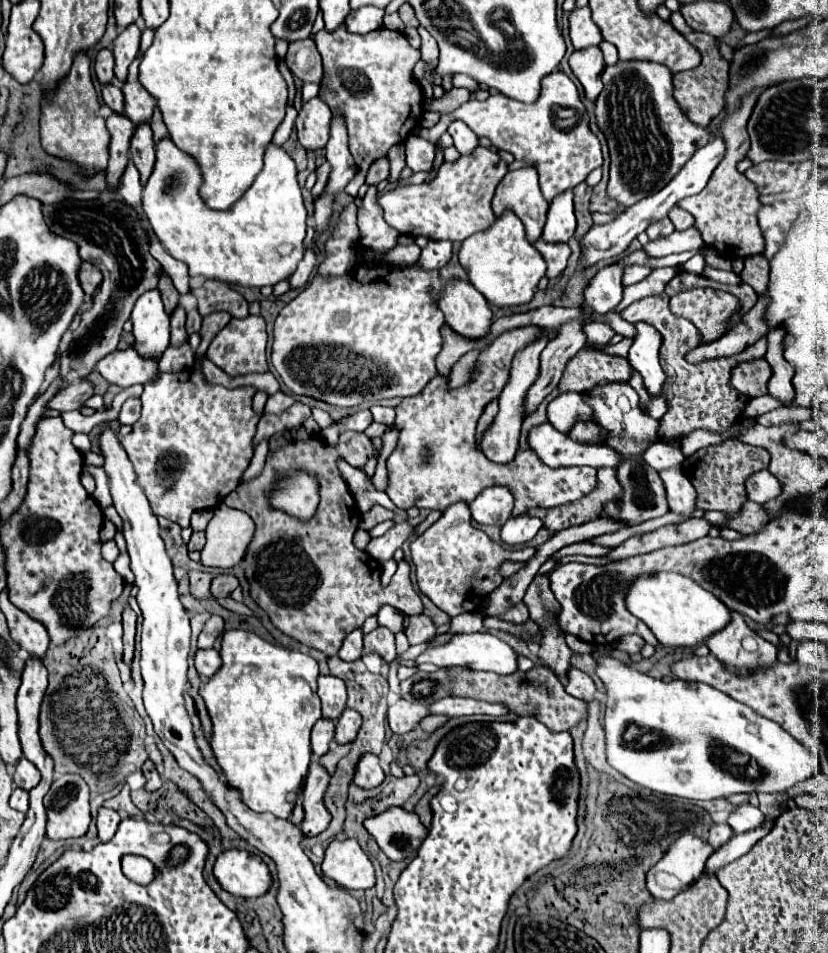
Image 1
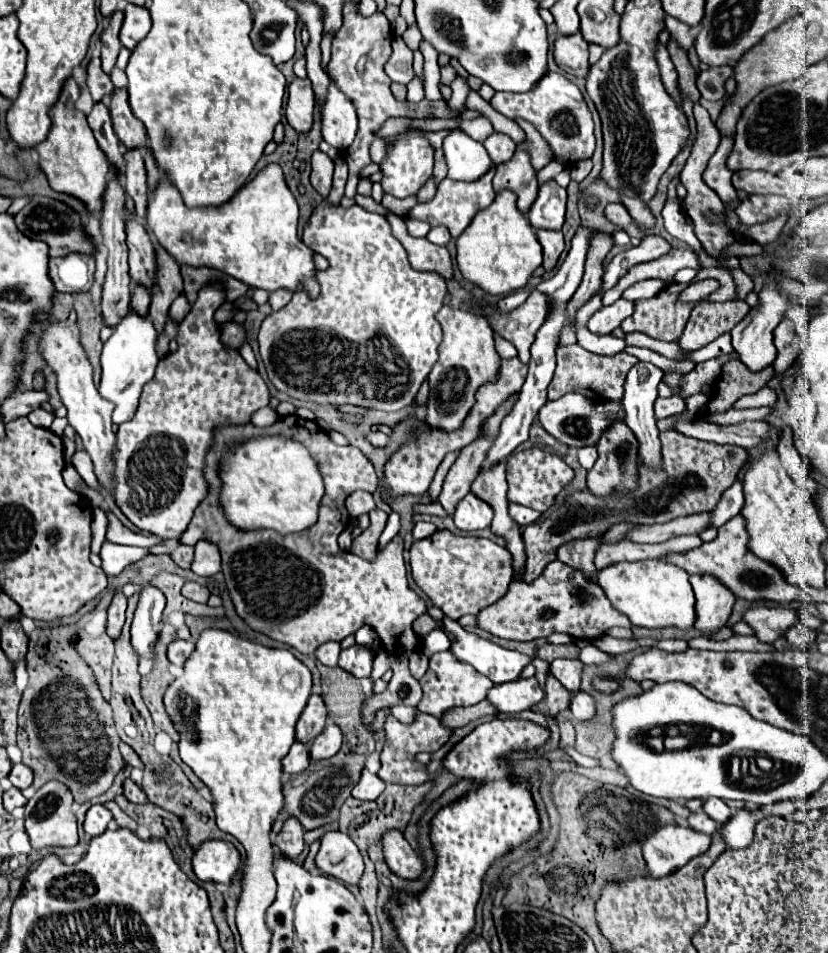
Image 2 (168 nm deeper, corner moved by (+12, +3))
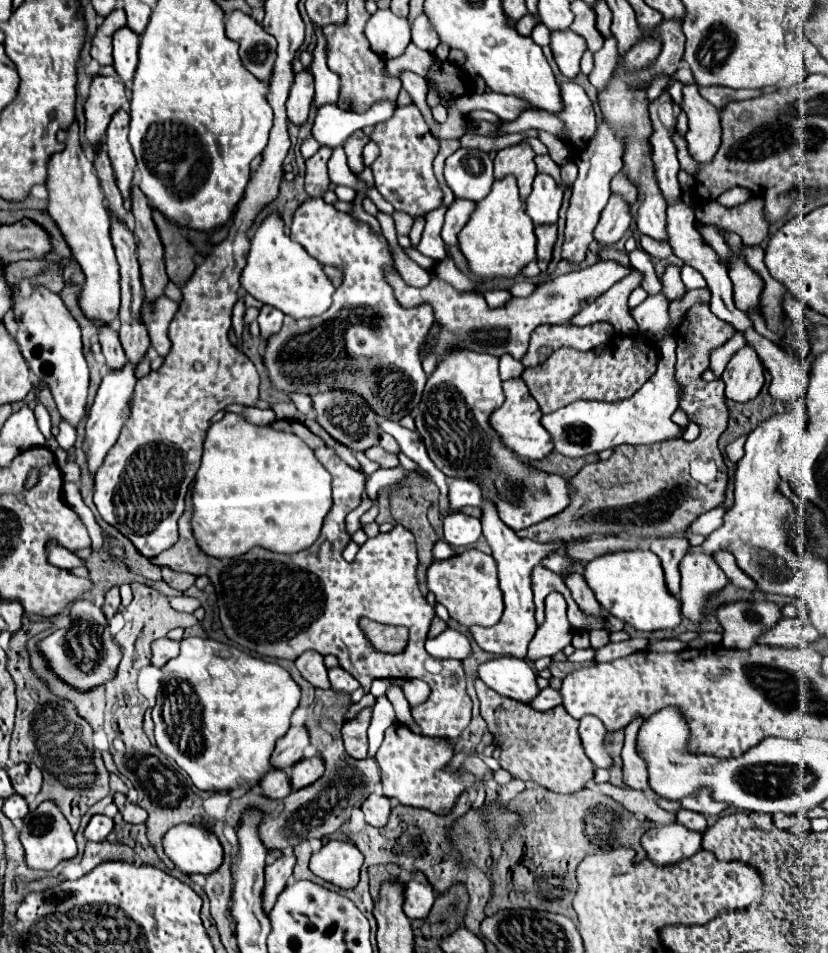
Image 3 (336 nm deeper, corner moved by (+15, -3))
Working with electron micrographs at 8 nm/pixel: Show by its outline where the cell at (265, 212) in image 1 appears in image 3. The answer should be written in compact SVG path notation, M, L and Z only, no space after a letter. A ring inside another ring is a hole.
M272 214L258 224L240 284L262 304L270 304L292 318L312 318L324 314L332 304L332 294L336 292L330 278L324 274L322 264L284 234L284 222L278 214Z

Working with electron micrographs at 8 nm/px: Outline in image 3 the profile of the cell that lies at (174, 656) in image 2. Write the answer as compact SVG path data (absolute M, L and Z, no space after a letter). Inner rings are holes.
M160 638L152 642L152 664L162 668L170 658L174 658L178 654L178 642L170 640L170 638Z

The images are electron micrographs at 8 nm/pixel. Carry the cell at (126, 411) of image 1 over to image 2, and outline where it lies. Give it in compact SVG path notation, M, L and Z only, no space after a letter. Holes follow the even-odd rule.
M129 308L127 316L115 326L113 336L105 342L103 354L101 354L101 366L103 376L99 384L99 394L105 400L111 400L115 404L113 410L113 422L123 424L135 416L137 400L141 394L141 388L145 382L149 382L155 374L155 366L159 362L157 356L157 330L151 322L151 316L143 316Z

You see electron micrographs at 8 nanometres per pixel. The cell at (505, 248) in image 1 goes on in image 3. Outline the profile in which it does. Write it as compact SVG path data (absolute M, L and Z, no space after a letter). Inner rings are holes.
M514 176L494 180L492 192L484 200L476 202L476 210L458 234L458 240L470 270L482 278L516 276L528 262L536 258L534 224L528 220L528 214L522 208Z

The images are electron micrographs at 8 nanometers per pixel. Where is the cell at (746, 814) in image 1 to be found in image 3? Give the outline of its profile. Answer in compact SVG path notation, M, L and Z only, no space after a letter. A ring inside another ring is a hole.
M696 792L696 796L688 796L684 800L680 800L682 808L686 810L694 810L694 812L700 812L700 814L720 814L722 810L726 810L730 804L724 804L724 802L718 802L718 800L712 800L712 796L708 796L708 792Z

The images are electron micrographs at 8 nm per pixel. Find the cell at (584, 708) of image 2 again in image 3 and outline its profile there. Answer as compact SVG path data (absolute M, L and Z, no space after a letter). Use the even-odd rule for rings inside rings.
M584 716L580 720L580 736L582 736L584 750L598 768L612 768L614 764L610 752L606 750L606 734L608 732L604 724L600 724L596 716Z

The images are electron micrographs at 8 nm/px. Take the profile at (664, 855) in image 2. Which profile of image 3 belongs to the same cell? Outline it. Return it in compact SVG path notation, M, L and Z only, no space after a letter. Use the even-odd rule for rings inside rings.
M666 824L654 826L642 836L642 846L648 852L648 858L658 864L676 864L702 848L702 834L696 830L688 830L682 824Z

